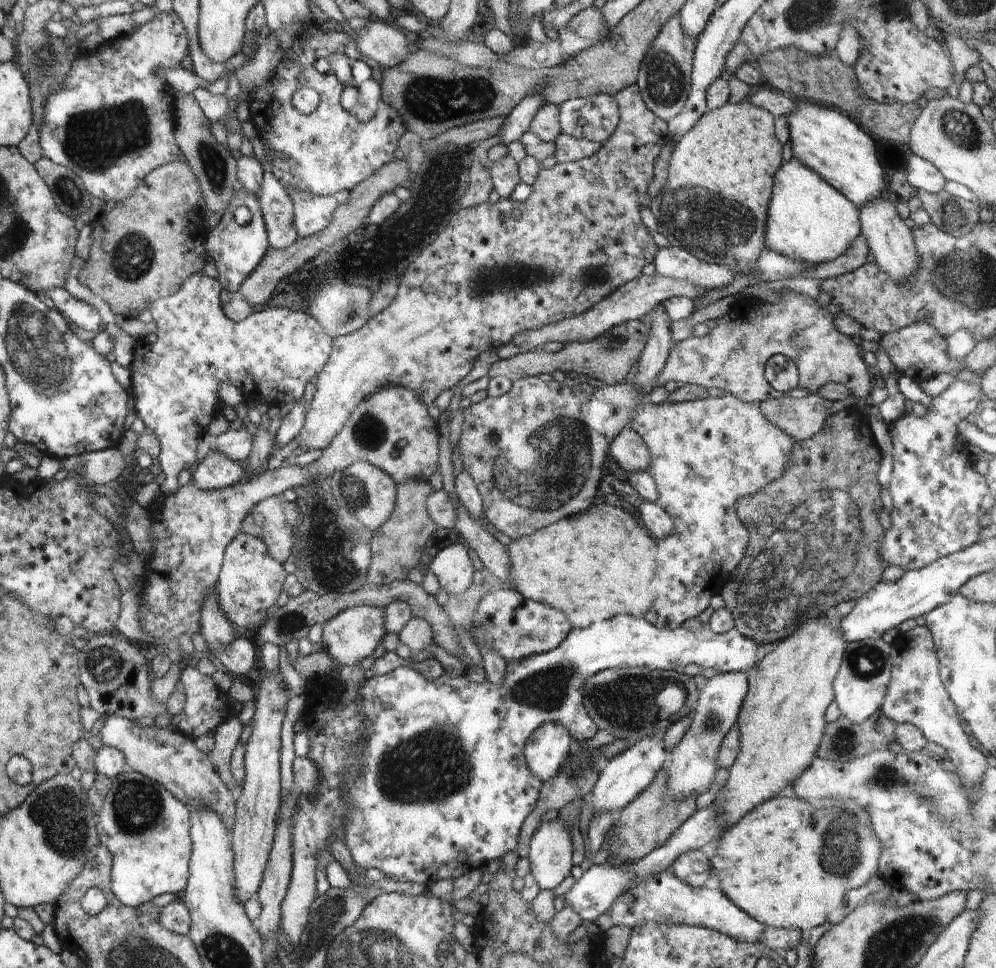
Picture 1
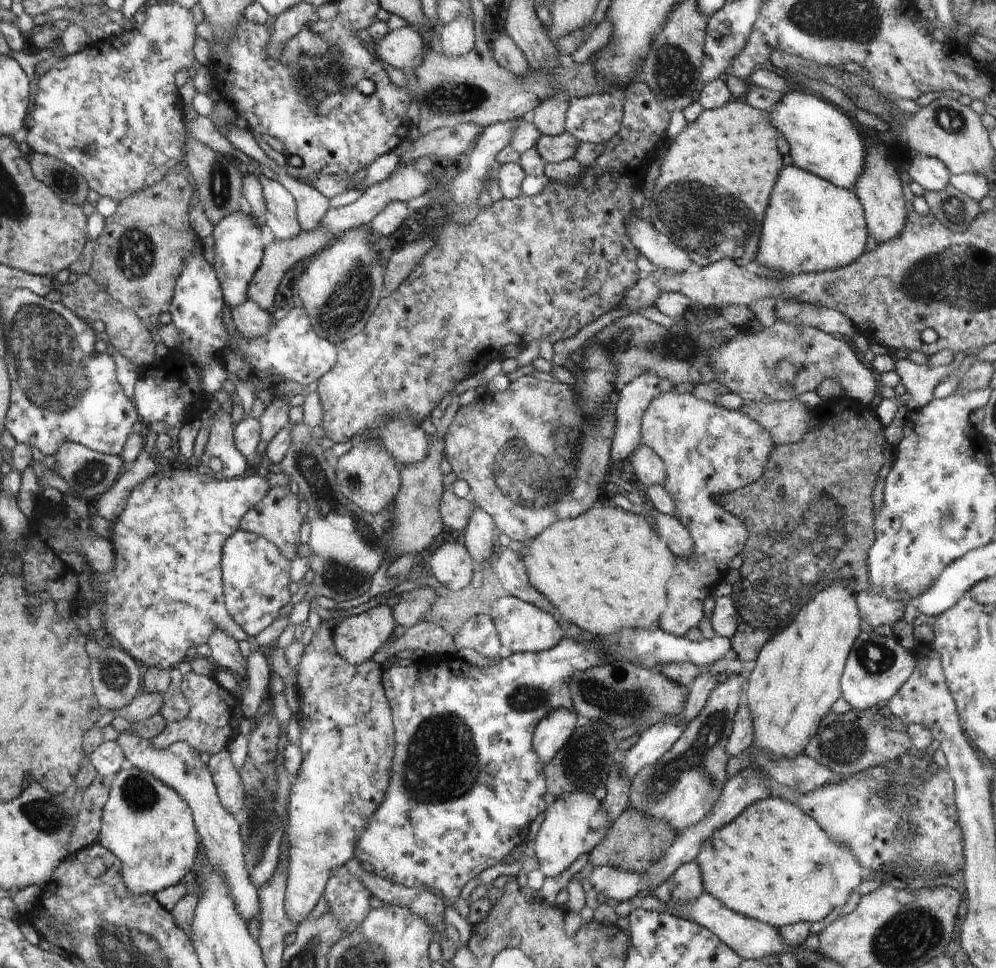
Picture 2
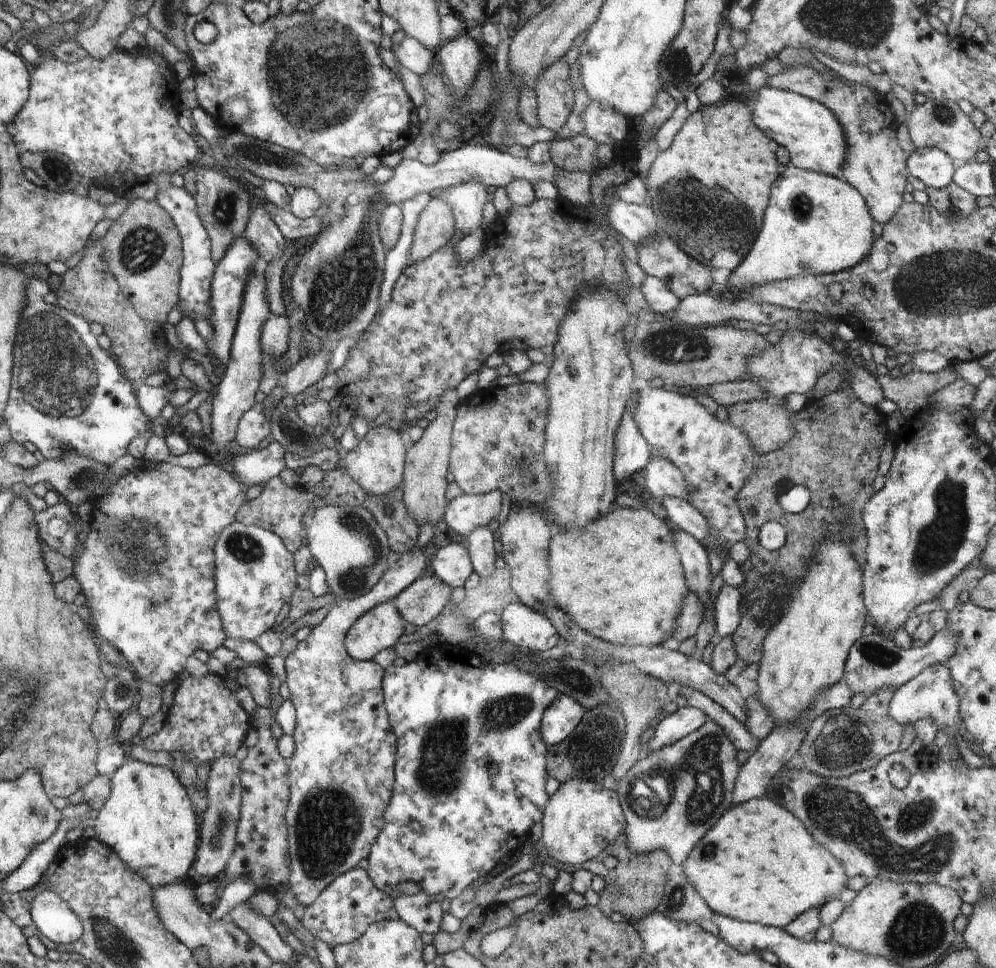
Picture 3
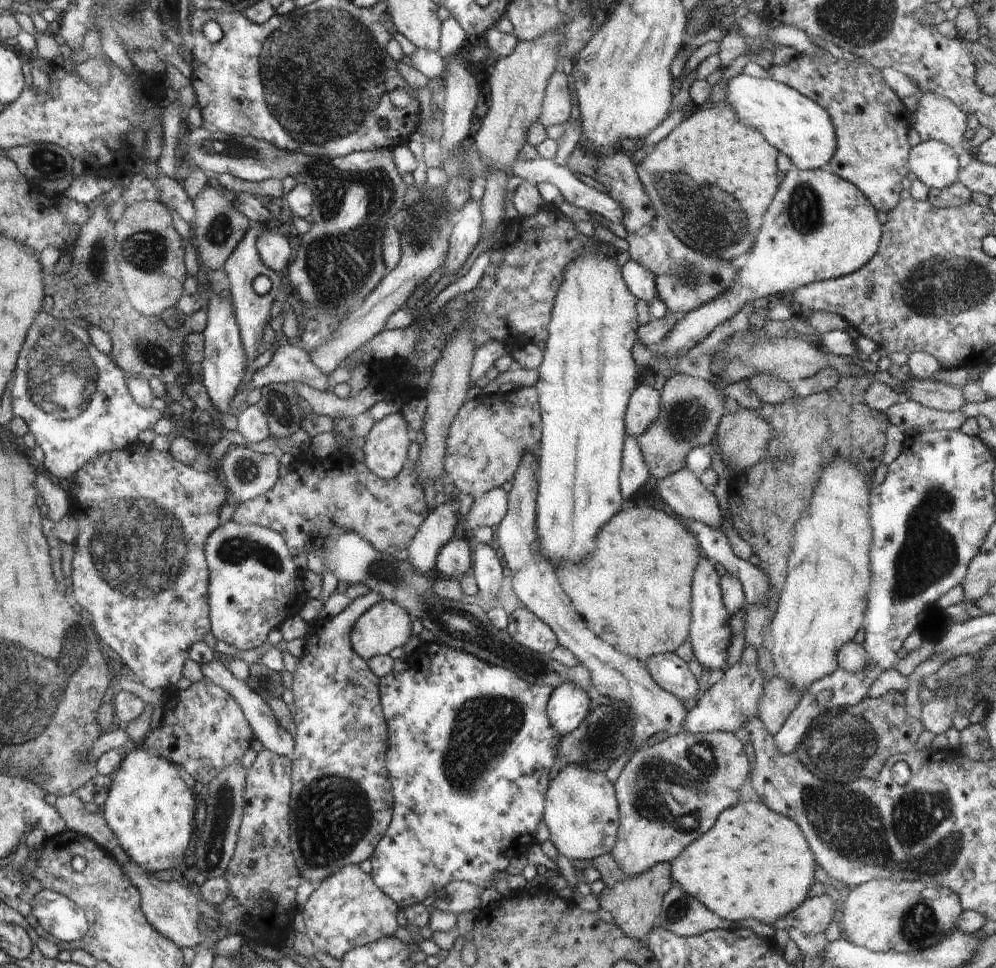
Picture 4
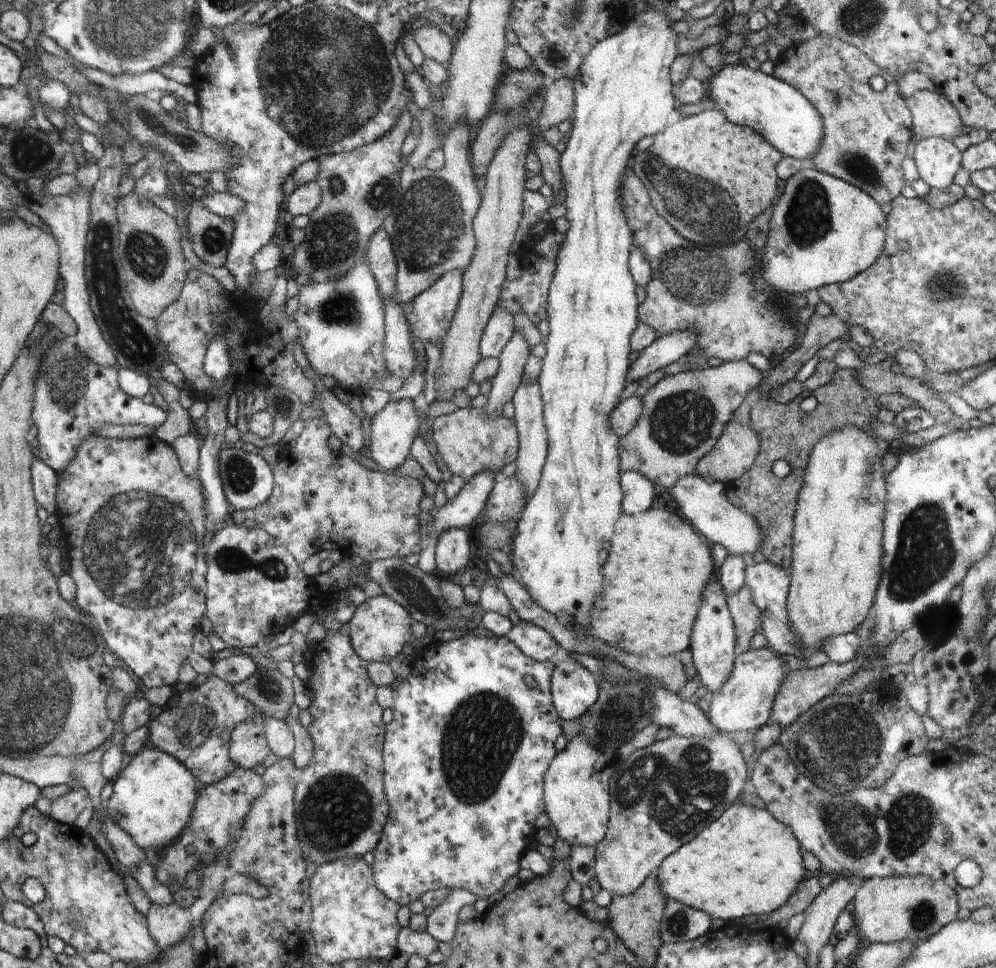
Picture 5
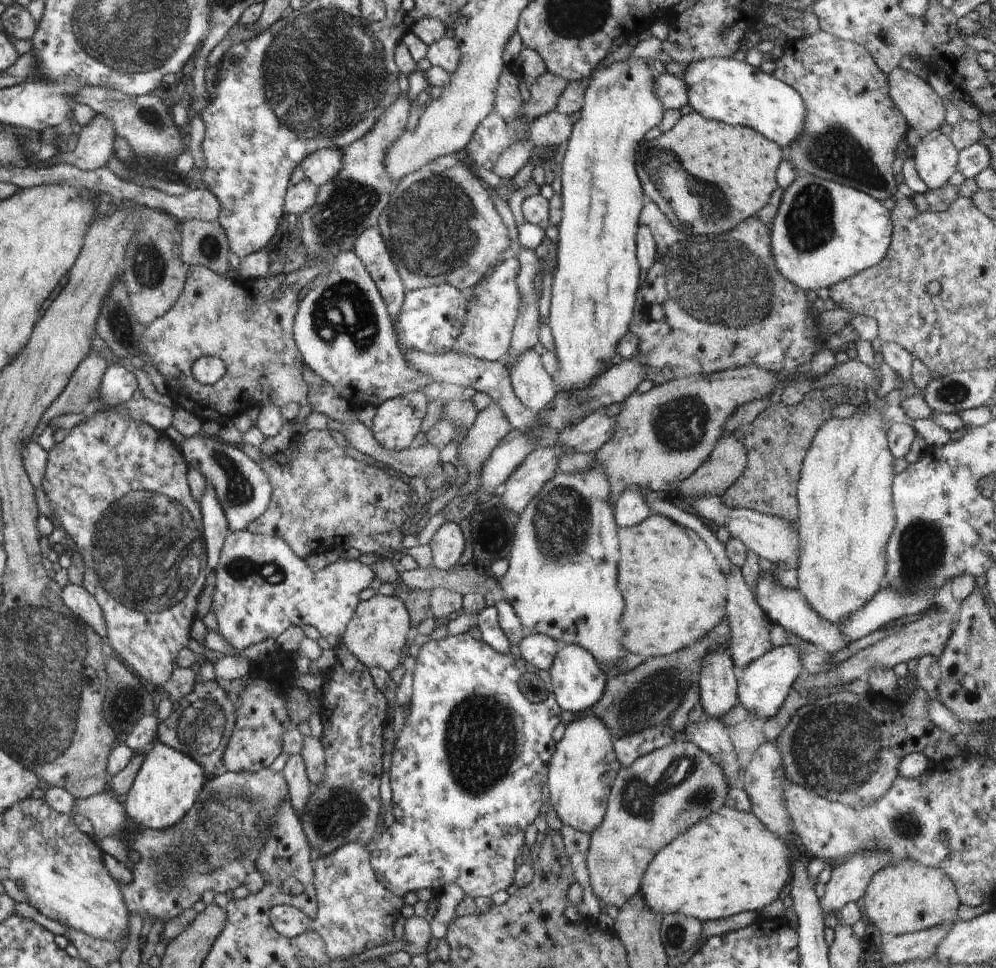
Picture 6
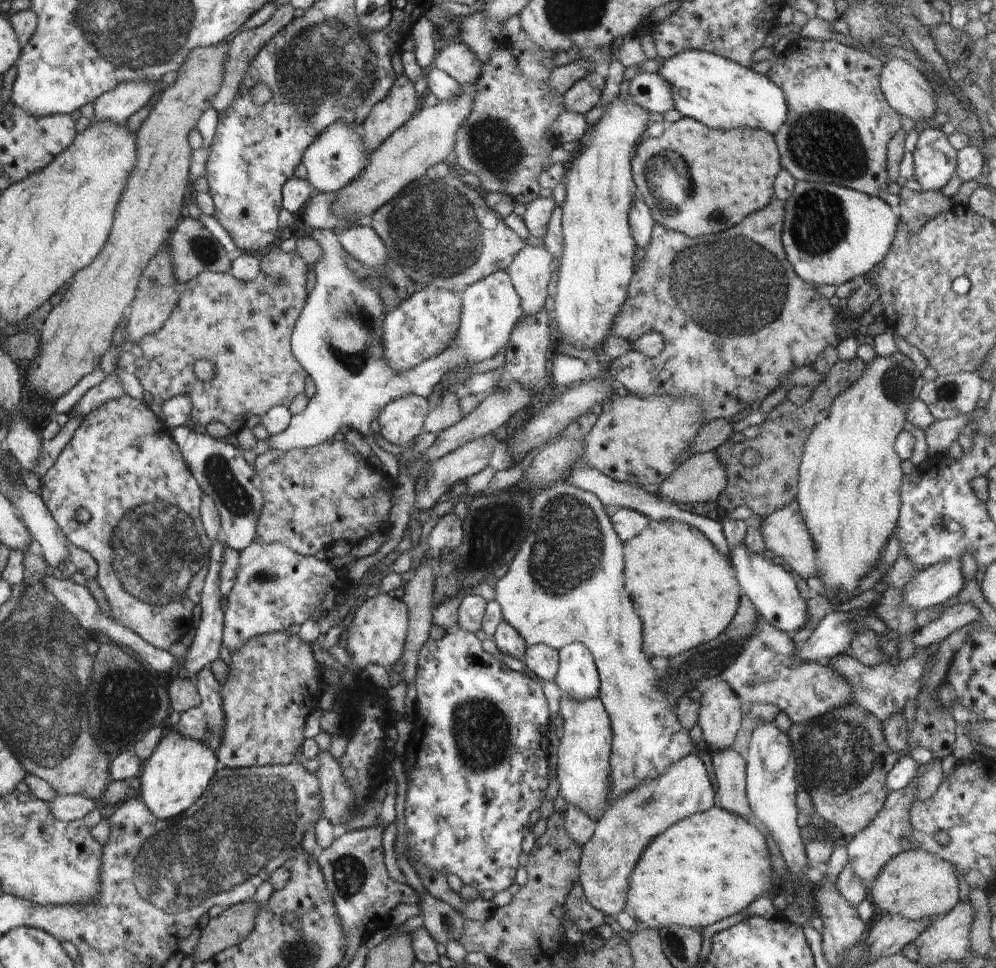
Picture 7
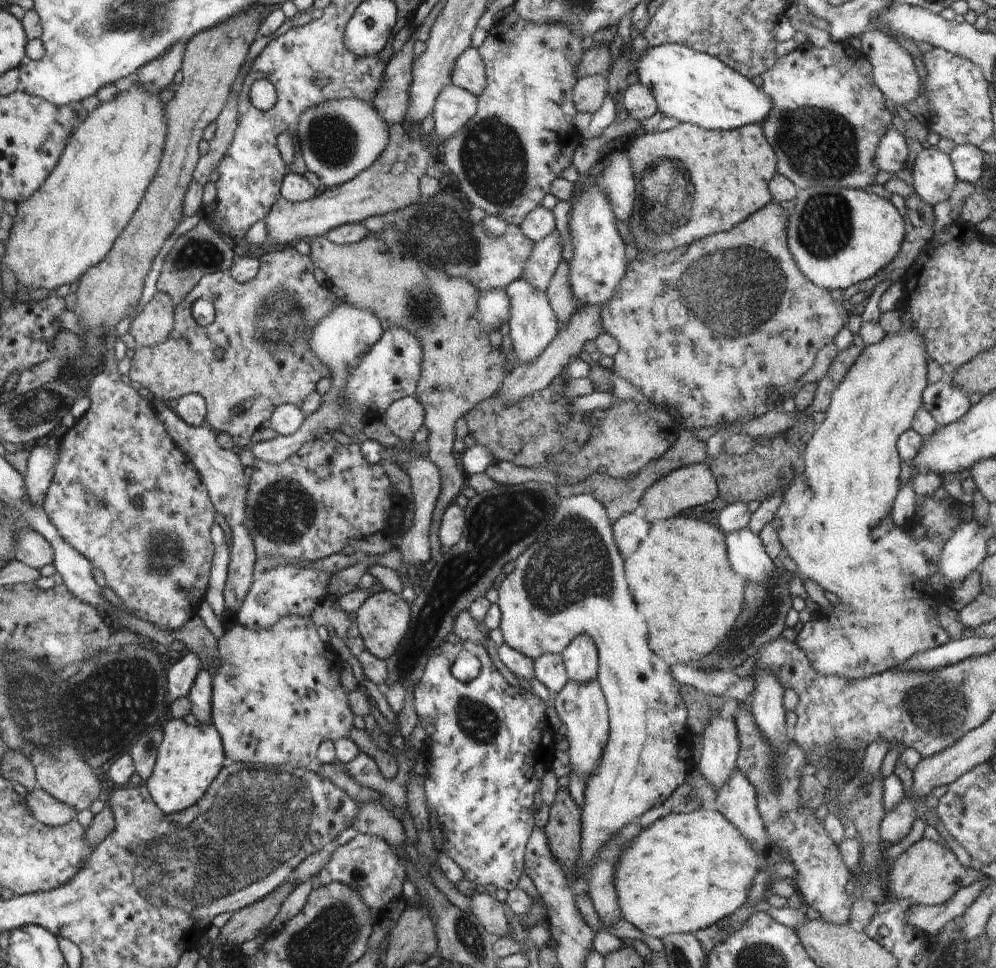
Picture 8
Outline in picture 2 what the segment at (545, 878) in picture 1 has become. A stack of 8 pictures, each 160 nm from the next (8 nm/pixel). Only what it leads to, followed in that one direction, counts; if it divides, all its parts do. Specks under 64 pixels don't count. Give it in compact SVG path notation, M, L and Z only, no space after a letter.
M565 792L554 800L544 813L544 821L540 826L536 840L530 844L529 852L536 856L540 863L540 872L546 877L557 875L566 870L579 856L588 855L598 843L606 838L611 827L611 820L602 806L602 800L596 798L594 793Z

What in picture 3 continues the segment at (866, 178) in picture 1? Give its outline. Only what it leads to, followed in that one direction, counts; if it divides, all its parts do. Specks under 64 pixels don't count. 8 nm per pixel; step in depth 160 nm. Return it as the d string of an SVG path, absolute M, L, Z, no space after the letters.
M768 84L758 90L749 86L744 92L744 103L750 104L751 122L777 145L788 149L790 164L799 169L842 178L847 140L842 125L829 108L807 96Z

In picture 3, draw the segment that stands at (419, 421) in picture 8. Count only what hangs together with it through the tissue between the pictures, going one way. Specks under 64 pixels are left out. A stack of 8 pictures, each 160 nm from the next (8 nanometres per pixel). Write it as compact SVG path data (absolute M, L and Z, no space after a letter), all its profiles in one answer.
M378 425L369 428L358 446L348 451L341 463L344 464L350 476L366 489L367 493L372 493L374 496L386 495L392 490L399 490L403 482L405 452L400 432L386 425Z

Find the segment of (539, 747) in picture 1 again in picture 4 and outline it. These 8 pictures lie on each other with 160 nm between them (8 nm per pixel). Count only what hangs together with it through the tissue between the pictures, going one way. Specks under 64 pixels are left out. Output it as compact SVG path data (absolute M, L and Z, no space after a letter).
M567 682L553 689L547 702L547 715L560 736L570 734L588 716L590 697L586 689Z

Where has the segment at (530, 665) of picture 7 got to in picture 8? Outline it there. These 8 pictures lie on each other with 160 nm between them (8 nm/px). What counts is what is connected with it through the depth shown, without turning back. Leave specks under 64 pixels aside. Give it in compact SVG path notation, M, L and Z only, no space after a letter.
M544 653L533 661L535 676L546 688L559 693L569 681L563 656L558 653Z

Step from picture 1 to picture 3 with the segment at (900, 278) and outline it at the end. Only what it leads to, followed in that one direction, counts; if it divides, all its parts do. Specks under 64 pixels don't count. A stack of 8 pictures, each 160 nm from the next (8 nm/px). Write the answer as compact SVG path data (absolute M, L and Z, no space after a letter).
M797 64L783 72L768 77L767 84L777 89L792 91L807 96L829 108L839 120L847 140L847 153L842 178L864 197L870 216L880 222L889 223L901 207L902 194L907 183L905 167L907 153L896 139L900 120L895 117L884 95L873 92L866 85L848 82L832 72L818 72L810 65Z

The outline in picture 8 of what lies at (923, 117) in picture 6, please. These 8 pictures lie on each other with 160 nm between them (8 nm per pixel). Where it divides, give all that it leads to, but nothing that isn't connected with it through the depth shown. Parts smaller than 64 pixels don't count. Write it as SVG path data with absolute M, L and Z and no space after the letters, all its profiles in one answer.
M869 28L861 36L862 48L873 70L873 79L880 92L894 104L908 104L917 98L921 92L921 80L916 73L912 54L908 52L894 37L878 29Z

